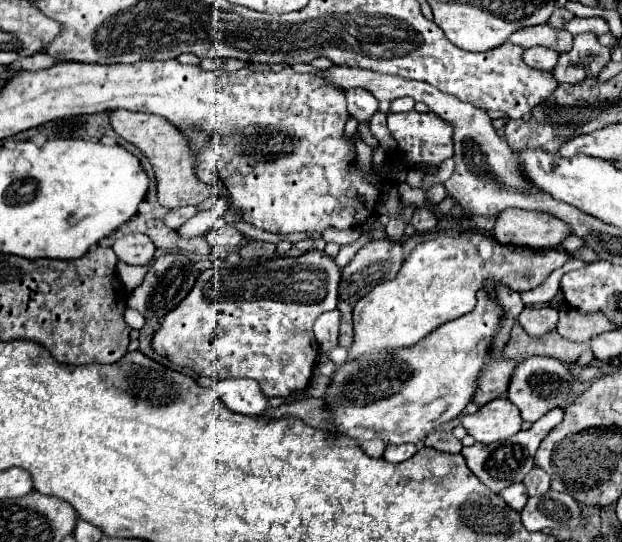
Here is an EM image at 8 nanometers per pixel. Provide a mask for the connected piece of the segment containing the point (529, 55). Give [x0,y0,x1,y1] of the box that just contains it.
[524,46,558,70]

